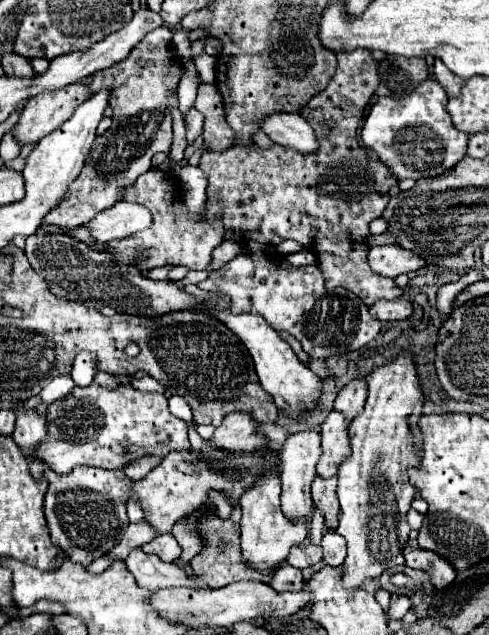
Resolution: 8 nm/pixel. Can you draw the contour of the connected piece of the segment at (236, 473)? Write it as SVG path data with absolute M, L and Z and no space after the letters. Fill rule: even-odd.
M208 443L202 449L200 457L192 449L170 453L168 457L164 457L160 465L156 465L144 479L132 481L128 499L132 495L138 497L138 503L144 509L144 517L154 531L170 533L170 529L178 519L186 517L190 509L198 509L198 505L204 505L208 501L210 489L218 489L224 495L230 493L228 501L236 505L238 497L242 495L242 489L246 489L246 485L254 481L254 473L258 473L258 457L254 457L254 453L246 457L242 455L226 457L222 451L216 451L214 445ZM210 459L212 459L212 465L210 465ZM194 461L196 461L196 467L194 467Z

